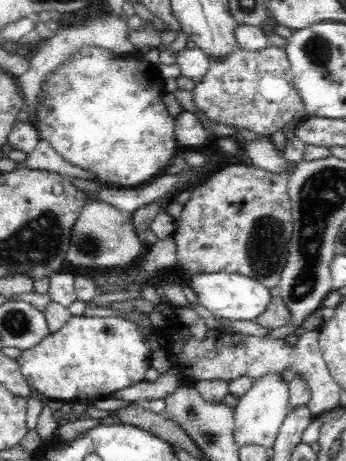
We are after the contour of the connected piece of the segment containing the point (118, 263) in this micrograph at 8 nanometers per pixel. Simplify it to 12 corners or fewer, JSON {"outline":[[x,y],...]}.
{"outline":[[86,201],[66,261],[127,269],[145,249],[129,212]]}

